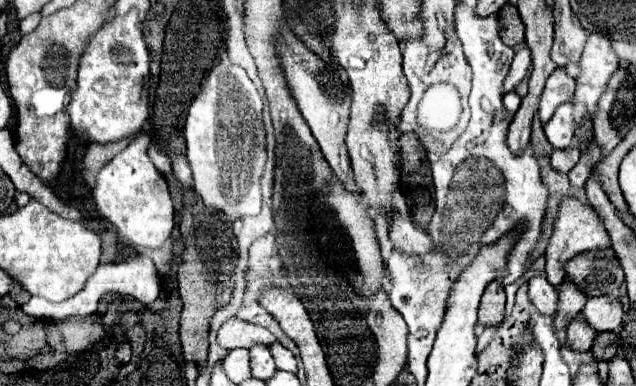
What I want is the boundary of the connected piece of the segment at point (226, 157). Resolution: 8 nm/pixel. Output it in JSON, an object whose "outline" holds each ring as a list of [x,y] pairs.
{"outline":[[[223,58],[211,70],[209,78],[203,82],[201,92],[195,96],[185,120],[187,160],[193,172],[195,192],[201,196],[207,208],[215,208],[223,212],[229,222],[235,222],[243,216],[257,216],[261,210],[261,176],[267,162],[261,110],[263,110],[263,100],[255,84],[247,78],[245,70],[233,66],[227,58]]]}

